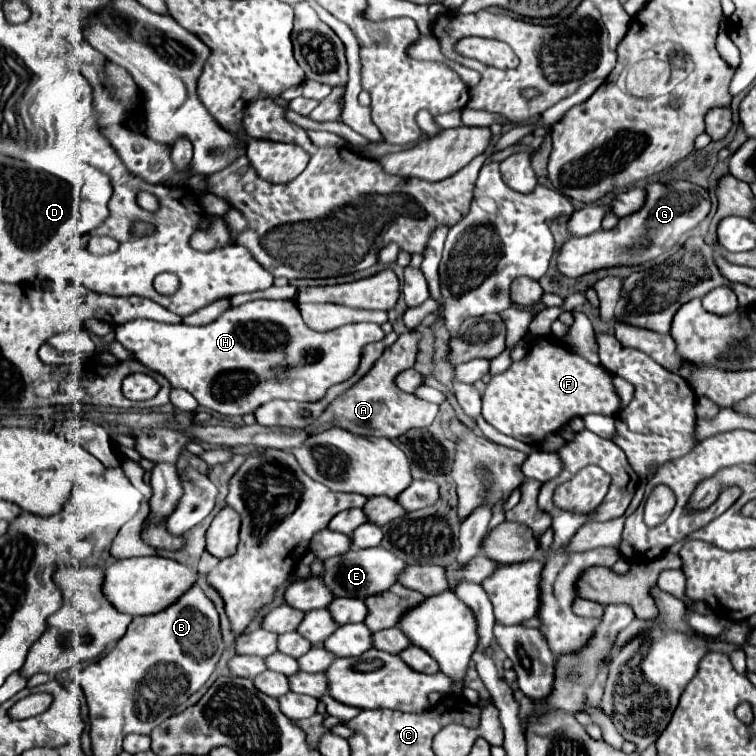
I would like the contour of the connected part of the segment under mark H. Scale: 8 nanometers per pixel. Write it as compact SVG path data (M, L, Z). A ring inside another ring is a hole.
M261 299L261 301L243 303L239 307L231 307L219 319L203 327L189 327L185 323L167 325L149 319L145 321L137 319L125 325L117 325L115 337L147 369L161 373L171 383L171 389L189 391L201 407L217 411L221 415L245 415L245 413L253 413L257 407L273 399L319 401L331 385L343 383L355 373L363 347L371 341L383 339L385 333L375 323L343 325L327 333L317 333L303 323L295 301Z

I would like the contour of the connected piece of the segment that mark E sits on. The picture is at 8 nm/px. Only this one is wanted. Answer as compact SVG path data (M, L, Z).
M369 547L369 549L353 549L343 555L337 555L333 559L325 559L323 563L323 585L331 589L335 597L355 597L365 599L369 595L377 595L381 591L387 591L395 581L397 575L403 571L405 563L391 555L391 551L383 547Z

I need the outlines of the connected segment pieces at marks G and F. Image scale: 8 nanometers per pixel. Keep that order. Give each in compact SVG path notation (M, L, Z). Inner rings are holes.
M671 181L671 183L649 183L645 187L647 199L635 215L621 217L619 223L605 231L591 233L587 237L573 237L559 249L557 269L571 279L581 275L619 267L619 265L643 265L661 255L661 249L671 249L677 245L679 237L695 229L709 213L711 201L703 187L697 187L689 181Z
M546 336L534 338L529 344L527 355L521 361L511 363L505 373L493 375L483 393L483 419L497 431L529 445L539 445L543 437L561 431L575 417L585 417L587 413L617 415L619 409L621 399L613 387L613 375L605 367L591 365L587 359L569 351L563 343L557 343Z

